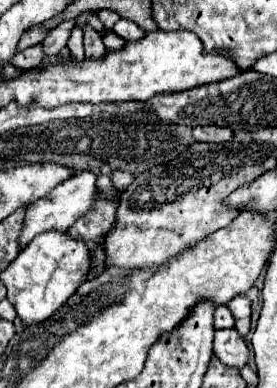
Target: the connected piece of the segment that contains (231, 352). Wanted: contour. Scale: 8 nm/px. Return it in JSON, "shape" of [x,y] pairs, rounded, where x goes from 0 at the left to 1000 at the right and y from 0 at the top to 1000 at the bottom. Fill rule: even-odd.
{"shape":[[[791,848],[776,858],[769,905],[798,936],[856,951],[870,951],[899,925],[899,899],[884,889],[884,874],[848,848]]]}

